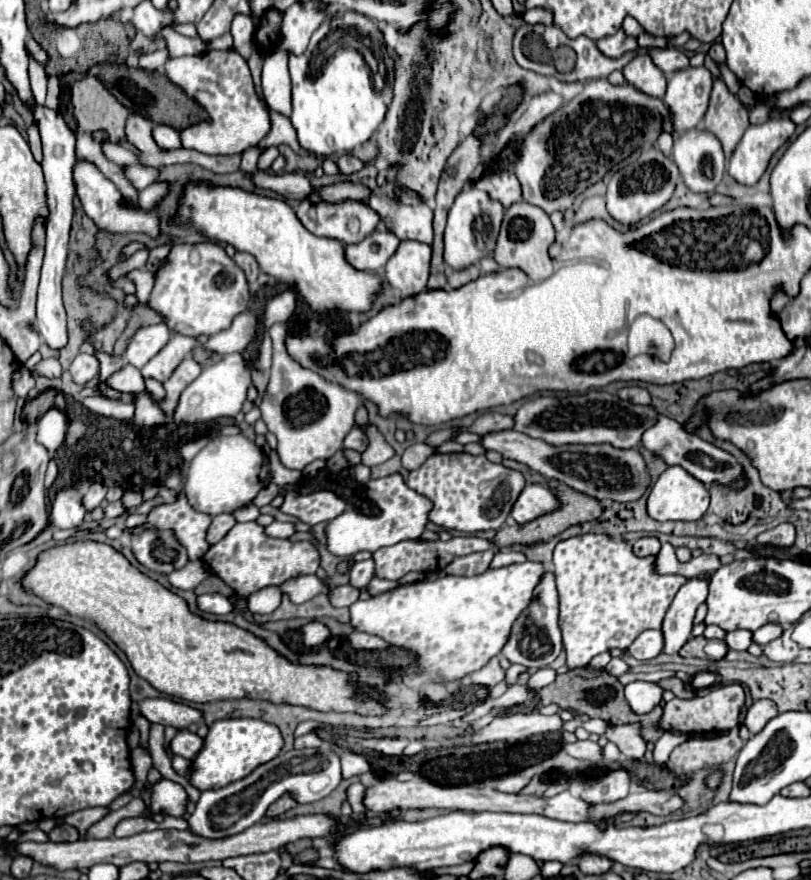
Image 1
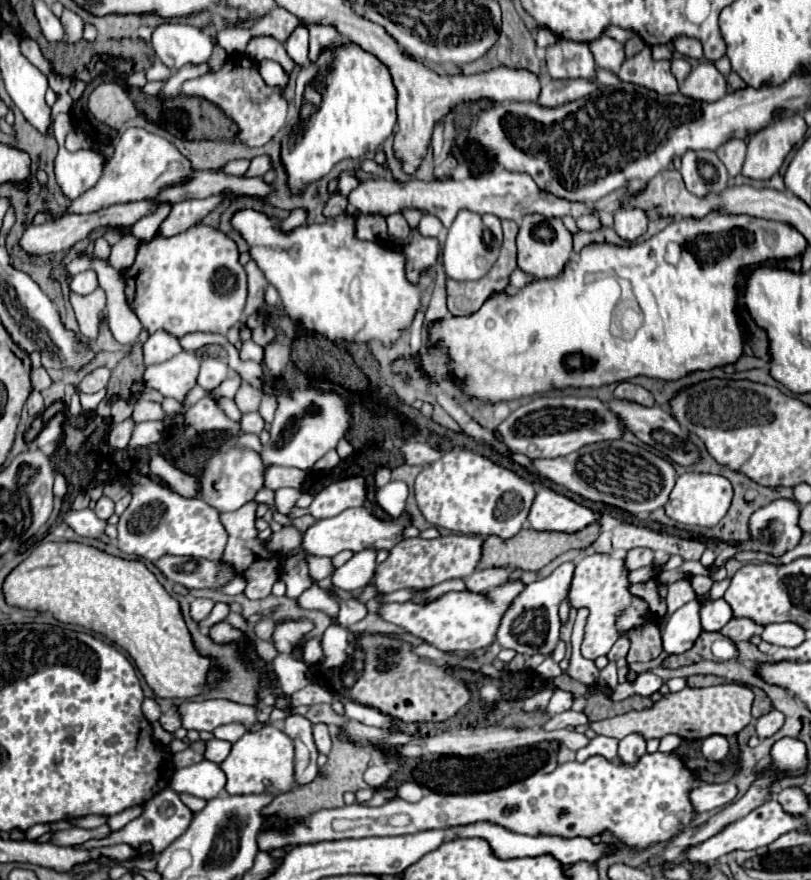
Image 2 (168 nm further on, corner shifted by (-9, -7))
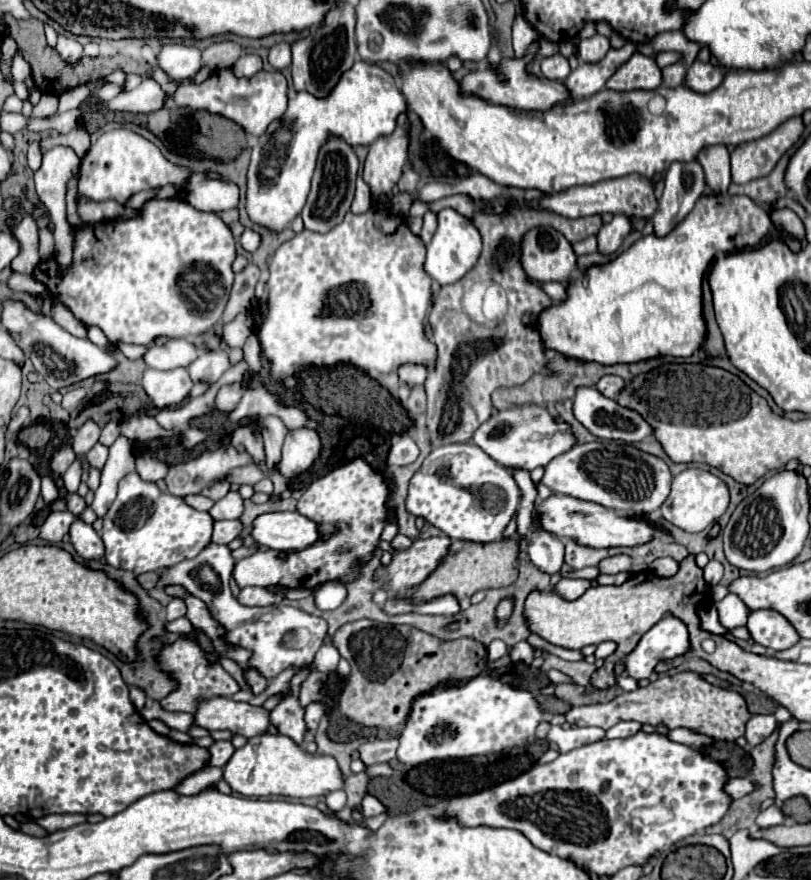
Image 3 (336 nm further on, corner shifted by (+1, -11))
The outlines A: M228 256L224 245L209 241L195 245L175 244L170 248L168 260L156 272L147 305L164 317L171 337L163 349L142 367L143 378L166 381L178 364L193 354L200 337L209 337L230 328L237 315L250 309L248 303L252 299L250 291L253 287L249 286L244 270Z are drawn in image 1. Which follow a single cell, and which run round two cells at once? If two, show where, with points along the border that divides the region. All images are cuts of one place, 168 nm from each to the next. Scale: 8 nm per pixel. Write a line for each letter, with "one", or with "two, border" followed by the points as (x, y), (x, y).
A: two, border (171, 332), (174, 331), (198, 339)

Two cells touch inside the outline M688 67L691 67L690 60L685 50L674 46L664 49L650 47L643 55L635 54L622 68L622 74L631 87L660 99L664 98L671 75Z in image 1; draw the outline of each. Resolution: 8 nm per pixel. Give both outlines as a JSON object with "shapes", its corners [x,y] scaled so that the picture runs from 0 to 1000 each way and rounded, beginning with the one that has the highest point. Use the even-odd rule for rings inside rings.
{"shapes":[[[[831,52],[814,56],[814,53],[801,53],[797,57],[806,74],[820,83],[825,90],[830,83],[846,78],[851,75],[851,68],[845,57],[835,56]]],[[[798,60],[783,65],[767,77],[773,95],[795,108],[819,111],[822,102],[822,86],[811,78]]]]}

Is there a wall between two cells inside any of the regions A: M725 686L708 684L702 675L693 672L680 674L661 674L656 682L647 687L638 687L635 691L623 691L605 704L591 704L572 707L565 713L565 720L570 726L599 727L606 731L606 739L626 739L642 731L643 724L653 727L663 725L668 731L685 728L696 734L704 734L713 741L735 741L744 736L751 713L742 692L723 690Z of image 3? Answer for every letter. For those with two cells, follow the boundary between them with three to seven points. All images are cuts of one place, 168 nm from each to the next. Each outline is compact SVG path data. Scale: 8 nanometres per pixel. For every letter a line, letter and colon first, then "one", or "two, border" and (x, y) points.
A: two, border (642, 724), (638, 721), (623, 720), (615, 723), (606, 731)

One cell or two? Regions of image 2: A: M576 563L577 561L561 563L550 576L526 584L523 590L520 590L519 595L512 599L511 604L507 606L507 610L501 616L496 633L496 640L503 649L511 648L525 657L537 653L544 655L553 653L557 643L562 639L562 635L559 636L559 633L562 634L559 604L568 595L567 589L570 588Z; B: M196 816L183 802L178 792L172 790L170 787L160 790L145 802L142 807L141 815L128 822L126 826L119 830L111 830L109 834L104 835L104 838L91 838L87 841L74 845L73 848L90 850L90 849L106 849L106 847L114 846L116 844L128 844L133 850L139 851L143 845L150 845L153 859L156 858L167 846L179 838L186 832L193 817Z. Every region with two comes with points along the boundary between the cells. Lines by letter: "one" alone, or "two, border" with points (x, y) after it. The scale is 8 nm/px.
A: one
B: one

